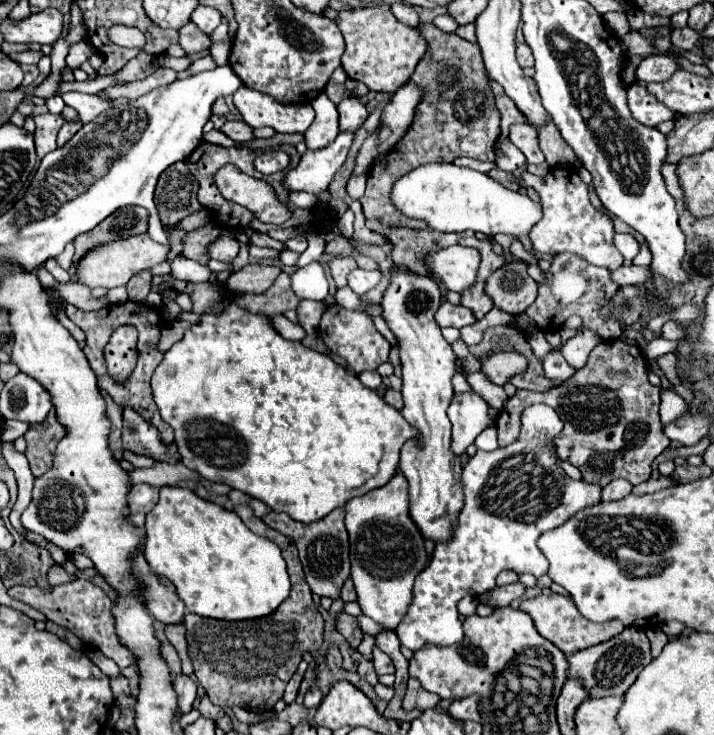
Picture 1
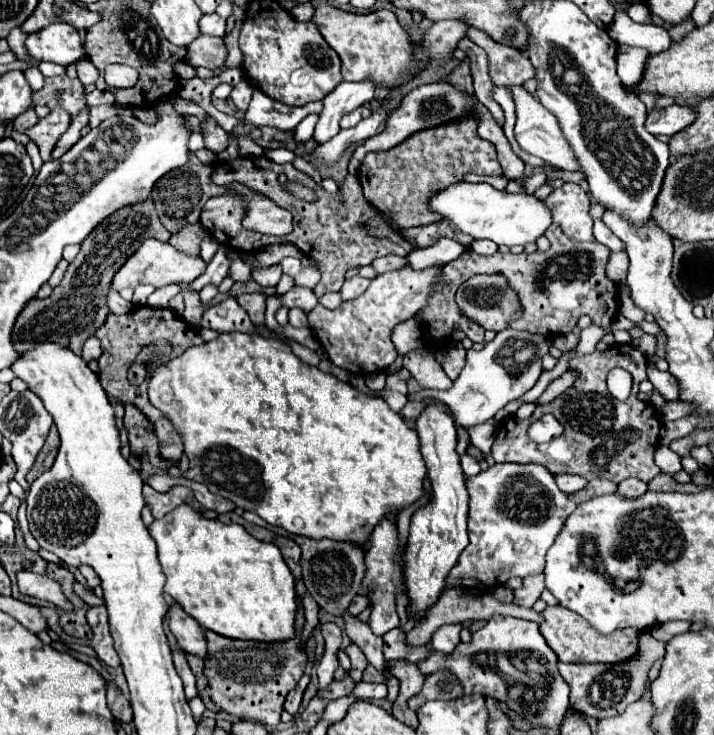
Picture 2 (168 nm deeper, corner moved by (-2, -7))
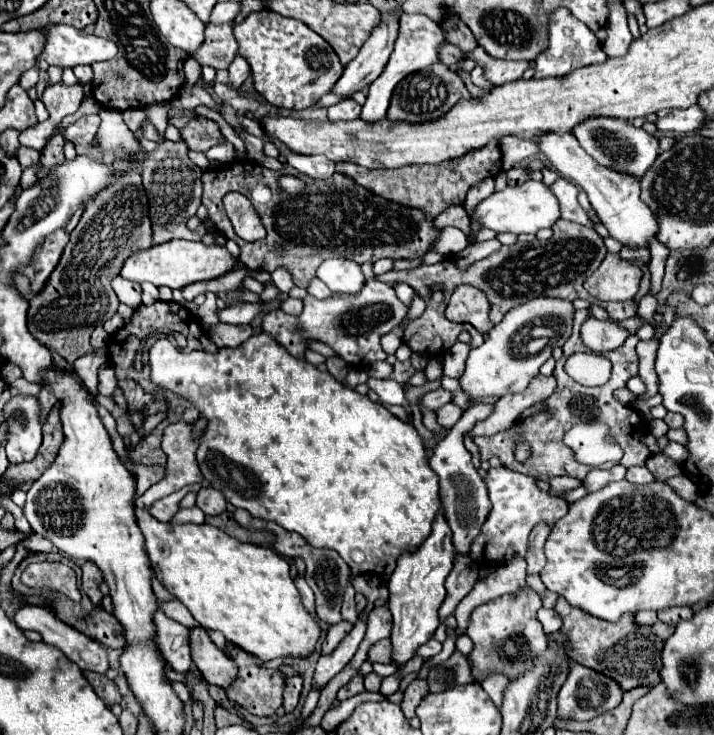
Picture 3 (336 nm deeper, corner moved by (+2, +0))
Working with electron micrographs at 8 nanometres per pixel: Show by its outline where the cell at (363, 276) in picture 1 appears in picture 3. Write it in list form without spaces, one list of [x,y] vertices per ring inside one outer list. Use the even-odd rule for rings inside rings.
[[[332,258],[320,264],[316,276],[332,290],[332,292],[358,292],[364,286],[364,274],[360,266],[352,260]]]

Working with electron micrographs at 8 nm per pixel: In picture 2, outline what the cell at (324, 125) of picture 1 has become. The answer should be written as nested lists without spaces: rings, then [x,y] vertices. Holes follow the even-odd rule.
[[[362,79],[362,81],[342,81],[332,93],[326,95],[326,99],[322,101],[324,109],[320,113],[320,121],[314,129],[314,139],[318,143],[326,143],[330,141],[330,137],[334,137],[340,127],[340,119],[354,111],[356,107],[370,103],[374,99],[374,89],[376,85],[372,83],[372,79]]]

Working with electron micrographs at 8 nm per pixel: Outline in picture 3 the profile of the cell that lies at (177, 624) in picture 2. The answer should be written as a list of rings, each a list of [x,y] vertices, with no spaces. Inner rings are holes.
[[[202,626],[190,628],[190,648],[192,648],[192,660],[206,678],[208,684],[216,686],[230,686],[230,682],[236,678],[236,666],[234,662],[210,640],[208,632]]]

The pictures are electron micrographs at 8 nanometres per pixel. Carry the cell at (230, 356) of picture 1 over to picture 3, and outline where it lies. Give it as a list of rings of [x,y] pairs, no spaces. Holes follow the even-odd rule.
[[[264,332],[250,336],[244,344],[240,344],[236,348],[218,348],[216,354],[204,352],[204,350],[192,350],[192,352],[184,354],[184,352],[176,350],[168,342],[168,338],[162,336],[152,344],[152,348],[148,352],[148,366],[150,366],[150,380],[154,386],[168,390],[174,396],[186,398],[190,404],[196,406],[200,416],[206,418],[206,428],[204,428],[204,434],[200,438],[200,446],[196,450],[196,460],[198,460],[202,476],[210,482],[210,486],[220,490],[226,496],[226,500],[230,504],[234,504],[236,508],[244,508],[256,518],[278,522],[282,528],[286,528],[290,532],[298,532],[300,536],[304,536],[316,548],[336,550],[350,564],[350,568],[354,568],[354,576],[358,576],[358,574],[382,574],[378,578],[384,582],[394,572],[398,556],[404,550],[414,550],[418,544],[422,544],[422,540],[428,538],[434,516],[438,514],[438,508],[440,508],[438,476],[428,466],[426,450],[424,450],[422,438],[418,436],[416,428],[408,422],[398,420],[380,402],[372,402],[368,396],[362,396],[356,390],[342,386],[328,372],[320,372],[308,360],[294,358],[292,354],[286,352],[286,348],[282,344],[278,344],[274,338],[270,338]]]

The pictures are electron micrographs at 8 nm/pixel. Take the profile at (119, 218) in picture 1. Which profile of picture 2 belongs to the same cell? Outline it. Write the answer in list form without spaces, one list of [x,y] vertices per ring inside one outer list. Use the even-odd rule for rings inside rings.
[[[146,199],[142,205],[118,209],[118,213],[106,217],[102,225],[96,225],[94,231],[90,231],[90,235],[80,243],[80,253],[68,265],[62,281],[52,289],[52,295],[46,299],[32,299],[18,315],[18,321],[14,325],[16,349],[22,349],[22,353],[26,353],[34,349],[36,343],[50,341],[68,347],[76,355],[82,355],[82,345],[86,343],[86,339],[92,337],[110,315],[106,297],[114,273],[126,263],[130,255],[134,255],[142,241],[150,237],[158,241],[170,239],[170,233],[162,227],[156,215],[152,199]]]

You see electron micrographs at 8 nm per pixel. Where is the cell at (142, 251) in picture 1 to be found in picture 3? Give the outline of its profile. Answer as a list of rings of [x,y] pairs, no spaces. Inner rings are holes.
[[[168,240],[164,244],[156,244],[146,250],[136,250],[124,262],[120,276],[132,282],[152,282],[156,286],[184,288],[192,282],[218,278],[228,270],[236,268],[236,264],[238,260],[230,256],[224,246],[206,246],[202,242],[188,242],[188,240]]]

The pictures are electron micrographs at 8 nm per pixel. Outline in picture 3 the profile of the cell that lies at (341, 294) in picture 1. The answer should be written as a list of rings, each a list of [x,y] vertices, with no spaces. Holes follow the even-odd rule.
[[[314,278],[314,280],[310,282],[310,286],[308,286],[308,294],[312,294],[314,298],[324,300],[324,298],[330,298],[330,296],[332,296],[332,290],[330,290],[322,280]]]

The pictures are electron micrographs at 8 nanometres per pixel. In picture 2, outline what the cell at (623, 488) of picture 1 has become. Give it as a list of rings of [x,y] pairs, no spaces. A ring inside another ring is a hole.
[[[630,477],[630,479],[624,479],[622,483],[618,483],[618,493],[622,493],[624,497],[640,497],[640,495],[644,495],[648,491],[648,483],[644,483],[642,479],[634,479],[634,477]]]

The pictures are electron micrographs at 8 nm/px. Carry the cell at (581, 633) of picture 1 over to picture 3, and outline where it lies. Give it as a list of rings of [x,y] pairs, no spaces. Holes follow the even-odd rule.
[[[558,598],[554,610],[562,618],[560,632],[566,636],[566,652],[574,662],[618,680],[622,690],[658,682],[658,670],[662,668],[660,652],[664,642],[652,634],[650,626],[634,624],[634,614],[624,614],[618,622],[602,622],[600,618],[570,606],[564,598]]]

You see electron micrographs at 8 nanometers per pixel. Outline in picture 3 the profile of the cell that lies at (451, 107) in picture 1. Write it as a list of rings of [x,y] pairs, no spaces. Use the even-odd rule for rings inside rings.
[[[488,142],[482,148],[470,150],[460,158],[452,158],[440,164],[408,164],[408,166],[392,168],[392,170],[384,170],[384,168],[370,170],[354,162],[338,162],[336,170],[354,178],[358,184],[366,186],[368,190],[372,190],[374,194],[380,194],[386,200],[394,200],[396,204],[418,208],[424,214],[430,214],[432,218],[436,218],[446,208],[464,204],[466,192],[470,190],[470,186],[474,186],[476,182],[482,182],[484,178],[490,178],[490,176],[494,178],[502,170],[500,158],[502,156],[496,142]]]

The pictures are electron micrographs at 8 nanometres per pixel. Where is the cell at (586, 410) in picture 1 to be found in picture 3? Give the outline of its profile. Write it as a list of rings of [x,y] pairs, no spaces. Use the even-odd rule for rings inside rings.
[[[586,308],[578,310],[578,314],[574,316],[574,330],[572,330],[572,336],[566,340],[564,344],[564,356],[556,362],[556,370],[554,370],[554,378],[558,380],[558,388],[556,392],[546,400],[546,410],[538,410],[534,414],[530,414],[528,418],[524,418],[522,422],[514,422],[508,430],[504,432],[498,432],[494,436],[484,436],[484,438],[474,438],[474,442],[478,444],[480,448],[480,454],[482,454],[482,460],[490,460],[492,456],[498,456],[500,462],[510,468],[510,470],[516,470],[516,472],[522,472],[522,474],[530,474],[538,480],[546,480],[548,478],[554,478],[554,476],[564,476],[564,472],[568,476],[574,476],[578,480],[582,480],[586,476],[586,472],[590,470],[588,466],[580,464],[574,456],[574,452],[564,444],[564,434],[578,422],[582,420],[598,420],[598,422],[606,422],[608,428],[612,430],[614,438],[616,438],[616,444],[622,446],[624,450],[624,456],[620,460],[622,466],[644,466],[646,460],[650,458],[650,450],[648,446],[642,442],[644,436],[646,436],[646,426],[644,426],[644,420],[642,420],[642,414],[638,414],[632,406],[626,406],[622,402],[616,400],[614,396],[614,390],[616,388],[624,388],[626,382],[638,374],[638,354],[636,354],[636,344],[638,344],[638,336],[628,336],[626,342],[616,348],[616,350],[610,350],[606,352],[604,356],[610,358],[612,362],[612,376],[610,376],[610,382],[606,382],[604,386],[596,386],[596,388],[588,388],[588,386],[582,386],[578,382],[574,382],[566,372],[564,372],[564,362],[568,358],[568,354],[576,354],[576,352],[588,352],[588,348],[580,342],[580,324],[582,320],[588,318],[588,312]],[[520,442],[526,442],[530,446],[530,458],[526,462],[518,462],[516,456],[514,456],[514,450]]]

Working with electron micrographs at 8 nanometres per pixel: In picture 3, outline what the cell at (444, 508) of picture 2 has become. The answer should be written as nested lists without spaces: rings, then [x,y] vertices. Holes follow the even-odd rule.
[[[442,506],[432,524],[430,536],[418,546],[418,550],[402,552],[396,570],[388,580],[388,590],[390,590],[388,608],[392,610],[394,616],[394,628],[390,638],[394,646],[394,662],[398,666],[408,662],[414,656],[416,648],[428,642],[434,630],[438,628],[438,608],[446,598],[444,580],[454,568],[454,556],[456,556],[456,548],[452,544],[452,530],[446,522],[444,506]]]

